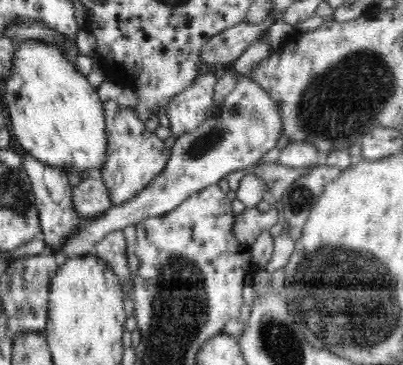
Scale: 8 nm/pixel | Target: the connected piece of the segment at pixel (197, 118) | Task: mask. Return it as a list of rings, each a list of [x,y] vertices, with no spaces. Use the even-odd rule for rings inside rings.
[[[206,73],[168,102],[166,112],[172,136],[179,137],[200,126],[211,112],[217,75]]]

